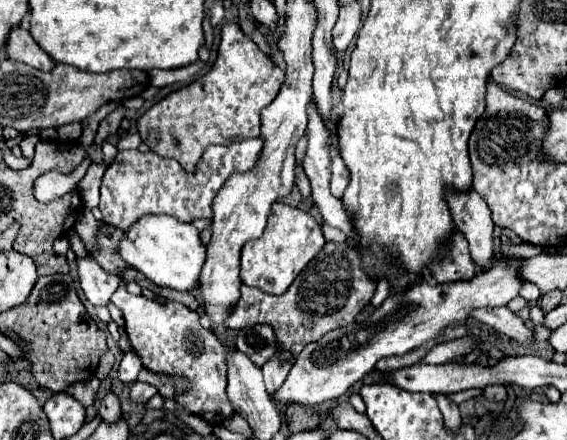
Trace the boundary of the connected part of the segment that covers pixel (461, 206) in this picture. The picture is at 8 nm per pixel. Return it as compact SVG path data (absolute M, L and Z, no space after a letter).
M451 191L447 193L447 203L457 231L461 231L469 241L469 251L475 265L483 271L491 269L495 259L495 249L493 249L495 225L483 197L479 197L479 193L475 191L467 193Z

